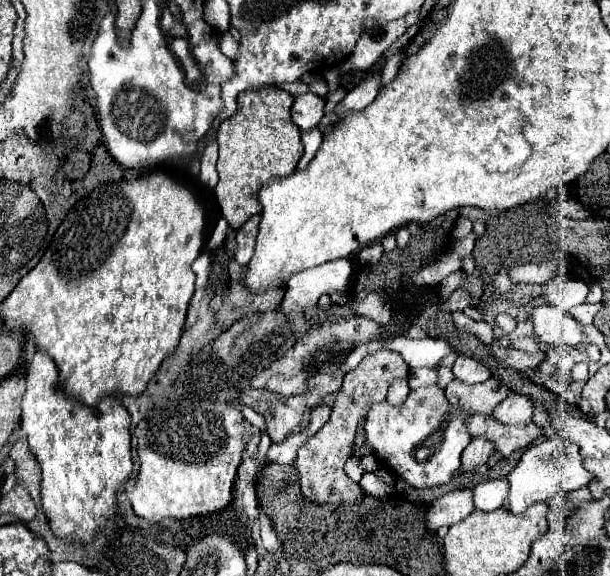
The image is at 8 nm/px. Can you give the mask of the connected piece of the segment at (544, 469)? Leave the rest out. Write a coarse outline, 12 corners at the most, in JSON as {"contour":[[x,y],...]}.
{"contour":[[535,442],[509,472],[507,508],[589,486],[579,446]]}

